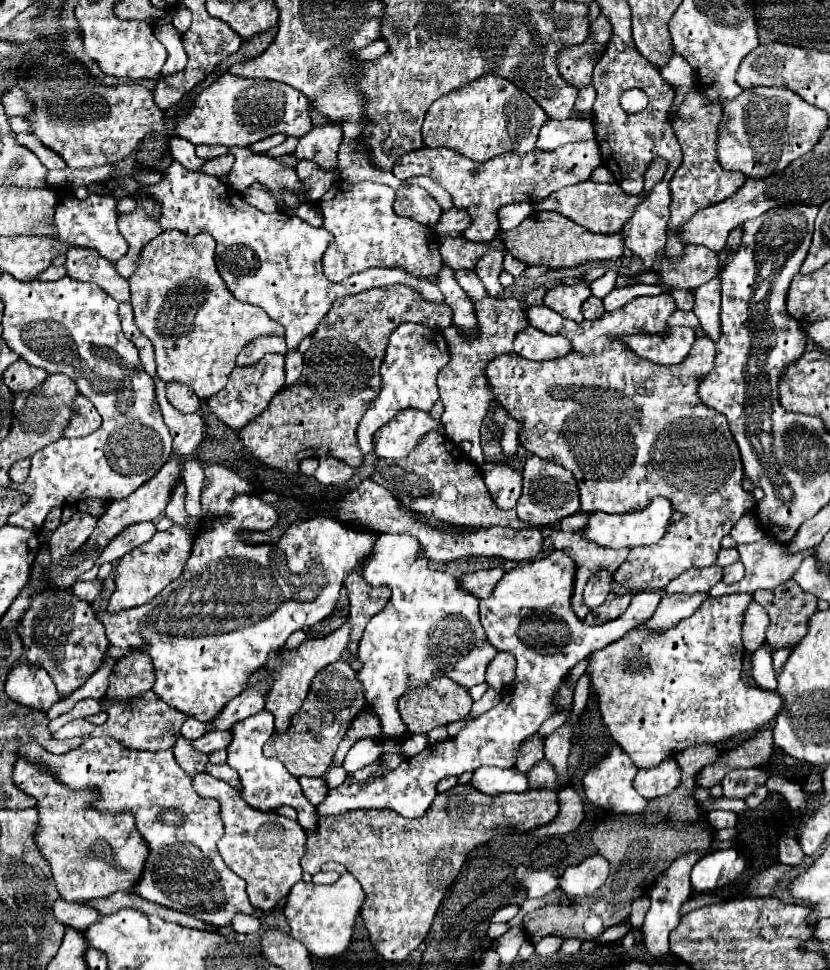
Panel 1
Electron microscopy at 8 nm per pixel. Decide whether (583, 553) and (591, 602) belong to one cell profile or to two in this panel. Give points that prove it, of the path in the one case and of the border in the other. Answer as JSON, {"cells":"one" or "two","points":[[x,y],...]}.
{"cells":"two","points":[[590,609],[584,604],[582,594],[591,575],[603,569],[613,573]]}

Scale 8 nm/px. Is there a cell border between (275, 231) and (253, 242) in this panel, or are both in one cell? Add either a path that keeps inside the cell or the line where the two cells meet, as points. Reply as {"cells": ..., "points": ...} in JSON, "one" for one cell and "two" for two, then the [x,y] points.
{"cells":"one","points":[[254,233]]}

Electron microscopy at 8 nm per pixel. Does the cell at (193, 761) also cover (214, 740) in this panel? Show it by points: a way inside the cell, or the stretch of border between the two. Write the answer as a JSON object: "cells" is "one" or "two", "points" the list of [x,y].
{"cells":"two","points":[[192,742],[191,747],[194,747],[195,751],[200,751],[204,754],[209,755]]}

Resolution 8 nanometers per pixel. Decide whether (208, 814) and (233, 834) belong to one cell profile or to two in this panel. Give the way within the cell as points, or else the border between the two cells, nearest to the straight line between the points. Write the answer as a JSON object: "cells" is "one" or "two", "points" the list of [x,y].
{"cells":"two","points":[[195,790],[202,798],[216,799],[220,803],[219,809],[223,822],[223,836],[217,843],[217,847],[220,856],[224,860]]}

